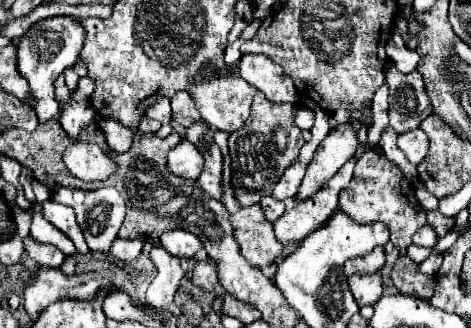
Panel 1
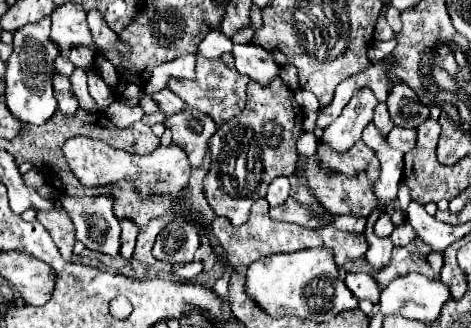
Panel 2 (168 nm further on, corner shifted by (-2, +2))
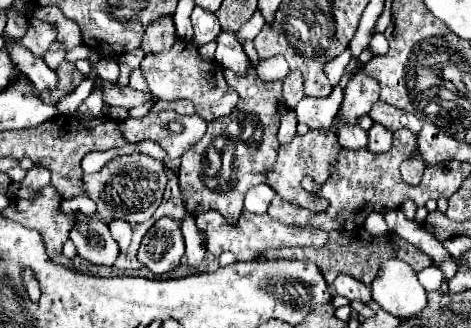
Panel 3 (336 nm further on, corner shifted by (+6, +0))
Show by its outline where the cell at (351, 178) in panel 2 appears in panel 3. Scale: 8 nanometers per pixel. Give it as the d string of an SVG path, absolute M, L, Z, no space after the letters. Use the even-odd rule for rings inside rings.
M310 130L306 136L294 136L290 144L284 144L278 148L278 156L276 156L276 164L272 168L266 170L266 184L278 194L282 196L286 202L298 204L310 212L324 212L326 210L326 200L308 194L300 182L304 176L312 176L316 180L326 180L330 166L332 166L332 158L340 152L340 144L336 140L336 136L332 134L332 130Z

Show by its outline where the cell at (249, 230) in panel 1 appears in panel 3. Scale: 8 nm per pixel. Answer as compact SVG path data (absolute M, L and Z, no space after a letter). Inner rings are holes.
M208 210L204 214L198 214L196 224L206 234L208 252L212 252L214 256L220 256L224 250L230 250L236 256L236 260L240 260L240 262L260 260L262 252L266 248L284 248L284 246L314 246L314 248L322 248L328 242L328 234L324 230L314 228L314 226L284 226L282 222L276 222L268 214L258 216L258 214L250 214L246 210L242 210L242 214L240 214L236 224L228 224L226 218L216 210Z

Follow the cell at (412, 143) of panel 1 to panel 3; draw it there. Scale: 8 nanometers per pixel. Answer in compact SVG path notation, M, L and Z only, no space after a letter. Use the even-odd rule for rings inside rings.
M372 124L372 128L368 130L368 146L366 148L376 154L390 150L392 148L392 132L380 124Z

